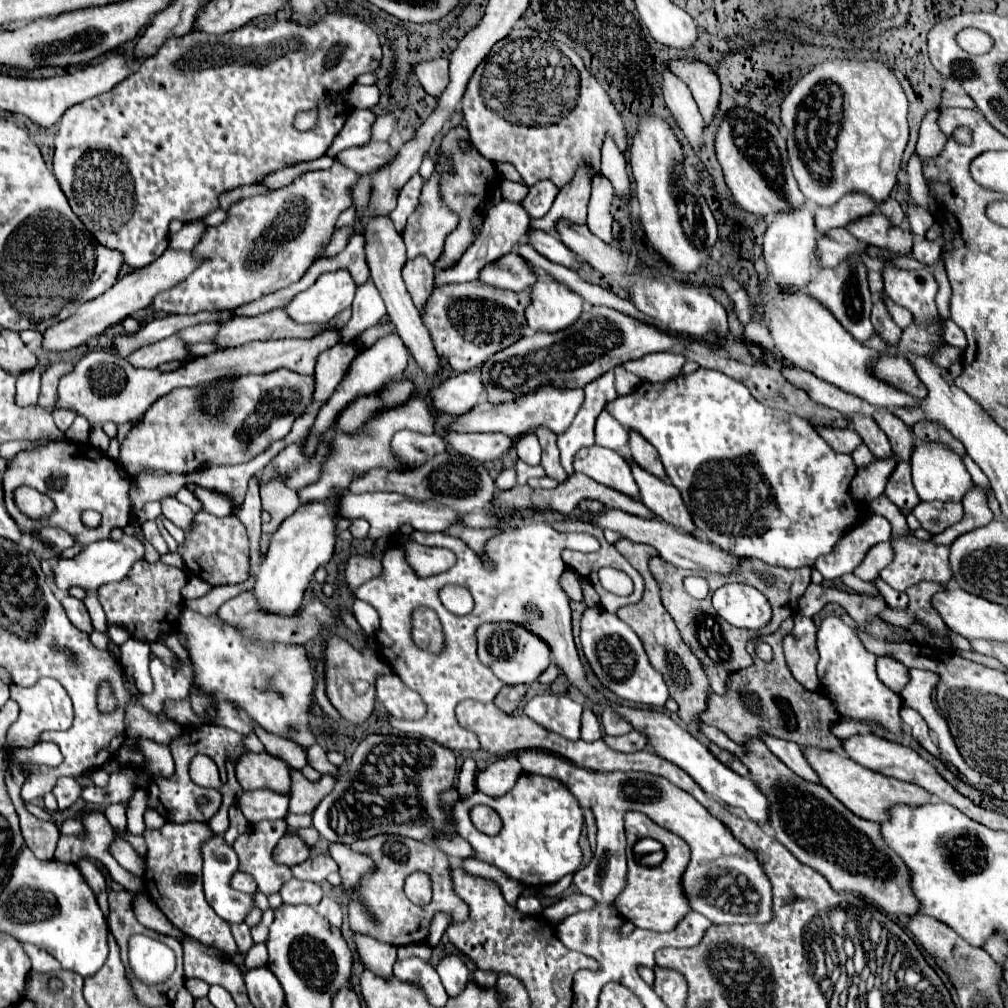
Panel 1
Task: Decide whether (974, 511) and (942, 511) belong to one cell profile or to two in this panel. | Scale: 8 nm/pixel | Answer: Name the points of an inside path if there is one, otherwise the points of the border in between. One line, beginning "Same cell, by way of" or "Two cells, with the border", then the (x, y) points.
Two cells, with the border (932, 535), (943, 533), (947, 528), (949, 528), (949, 526), (955, 525), (957, 522), (960, 522), (963, 519), (964, 508), (962, 502)

